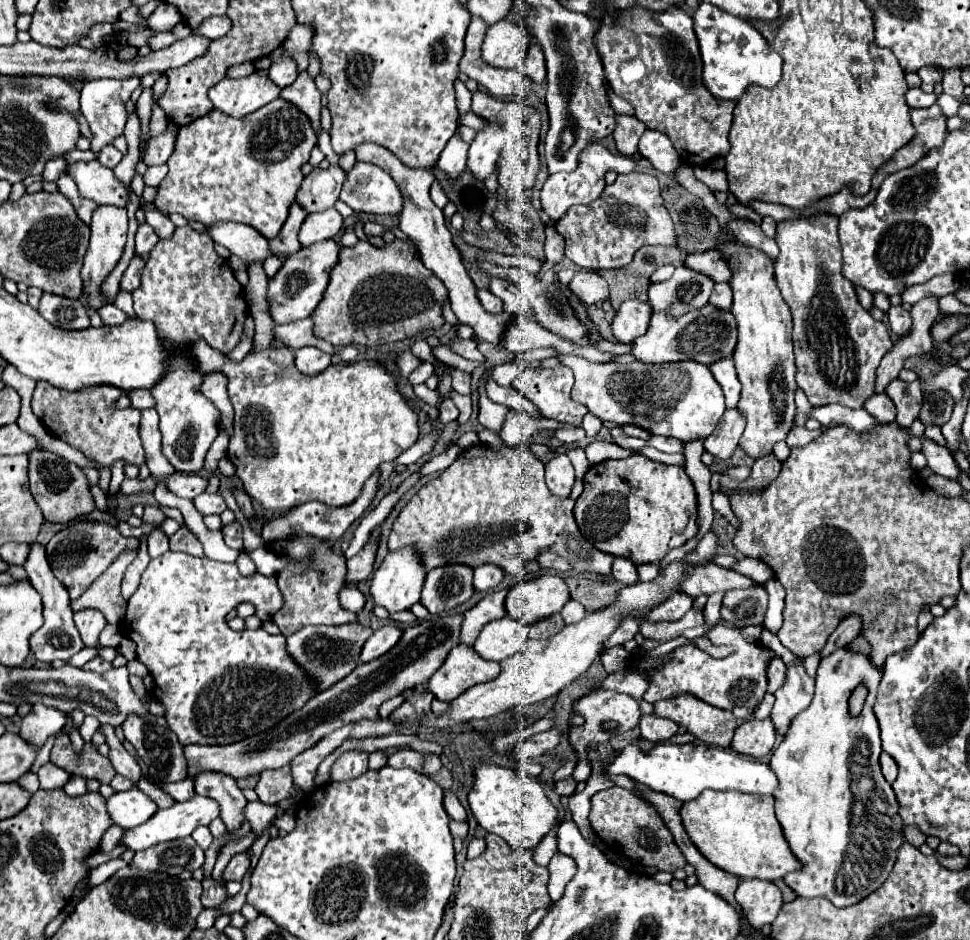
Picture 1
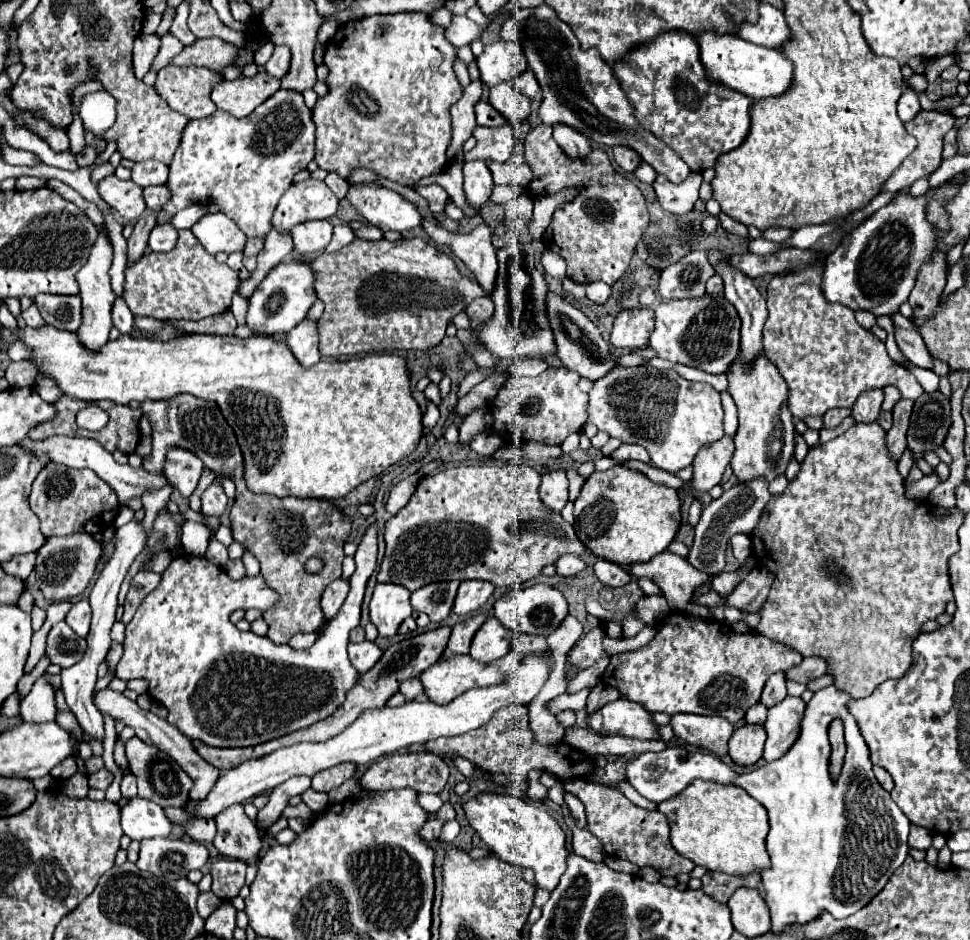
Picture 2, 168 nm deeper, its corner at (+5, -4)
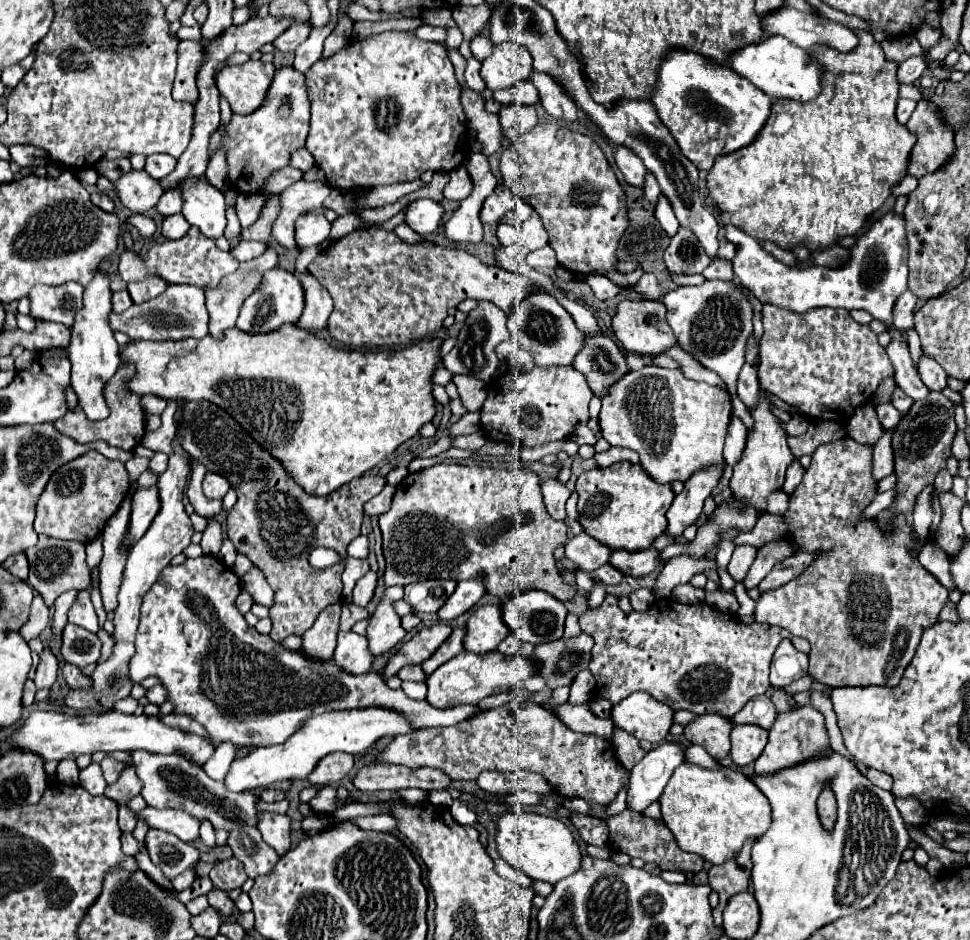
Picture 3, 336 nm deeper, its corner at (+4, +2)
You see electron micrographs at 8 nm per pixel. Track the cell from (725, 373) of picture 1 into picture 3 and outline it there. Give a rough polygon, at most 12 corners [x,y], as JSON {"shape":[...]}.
{"shape":[[732,417],[726,435],[724,461],[740,461],[748,435],[746,425]]}

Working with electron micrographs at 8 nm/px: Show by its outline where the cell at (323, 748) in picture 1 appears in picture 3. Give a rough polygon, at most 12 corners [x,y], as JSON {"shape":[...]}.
{"shape":[[262,811],[258,829],[280,857],[292,847],[290,819]]}

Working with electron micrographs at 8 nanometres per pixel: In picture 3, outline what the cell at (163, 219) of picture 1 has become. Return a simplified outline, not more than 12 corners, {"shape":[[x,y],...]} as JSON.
{"shape":[[178,213],[164,217],[162,235],[180,239],[188,233],[190,223]]}

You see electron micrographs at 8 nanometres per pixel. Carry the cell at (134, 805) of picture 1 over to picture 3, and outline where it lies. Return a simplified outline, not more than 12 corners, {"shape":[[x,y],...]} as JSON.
{"shape":[[146,807],[150,827],[184,843],[200,837],[200,821],[186,811]]}

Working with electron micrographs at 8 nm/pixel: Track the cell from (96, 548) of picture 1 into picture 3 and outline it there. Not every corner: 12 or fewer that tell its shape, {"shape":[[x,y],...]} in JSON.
{"shape":[[40,535],[28,583],[48,607],[90,585],[82,543]]}

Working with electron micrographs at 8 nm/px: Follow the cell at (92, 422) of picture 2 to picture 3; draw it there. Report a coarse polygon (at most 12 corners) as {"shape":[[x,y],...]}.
{"shape":[[96,271],[68,347],[72,389],[90,421],[110,415],[104,387],[120,367],[112,293]]}

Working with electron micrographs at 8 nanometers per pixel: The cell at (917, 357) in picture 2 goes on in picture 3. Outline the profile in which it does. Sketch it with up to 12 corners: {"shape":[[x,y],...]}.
{"shape":[[930,357],[918,363],[920,379],[930,391],[946,389],[946,373]]}

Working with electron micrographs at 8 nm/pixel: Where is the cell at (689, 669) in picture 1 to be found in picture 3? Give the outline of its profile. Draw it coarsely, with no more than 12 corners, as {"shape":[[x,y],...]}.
{"shape":[[618,597],[580,615],[612,705],[646,691],[730,719],[782,639],[708,603]]}

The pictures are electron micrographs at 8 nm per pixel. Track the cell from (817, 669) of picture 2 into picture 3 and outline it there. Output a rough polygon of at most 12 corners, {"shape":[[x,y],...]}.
{"shape":[[782,641],[770,665],[772,687],[808,673],[808,657]]}

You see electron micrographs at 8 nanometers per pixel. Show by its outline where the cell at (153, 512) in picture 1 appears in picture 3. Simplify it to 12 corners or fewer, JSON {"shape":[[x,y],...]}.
{"shape":[[134,455],[126,461],[130,481],[148,469],[148,459]]}

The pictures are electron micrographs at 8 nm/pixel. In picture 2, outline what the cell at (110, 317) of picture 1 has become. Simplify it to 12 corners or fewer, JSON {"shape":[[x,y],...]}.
{"shape":[[115,299],[113,327],[121,333],[133,329],[133,313],[123,299]]}

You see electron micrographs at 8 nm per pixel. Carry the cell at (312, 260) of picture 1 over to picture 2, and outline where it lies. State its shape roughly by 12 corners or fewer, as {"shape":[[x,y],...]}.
{"shape":[[289,259],[249,299],[247,327],[289,333],[315,303],[315,273]]}

